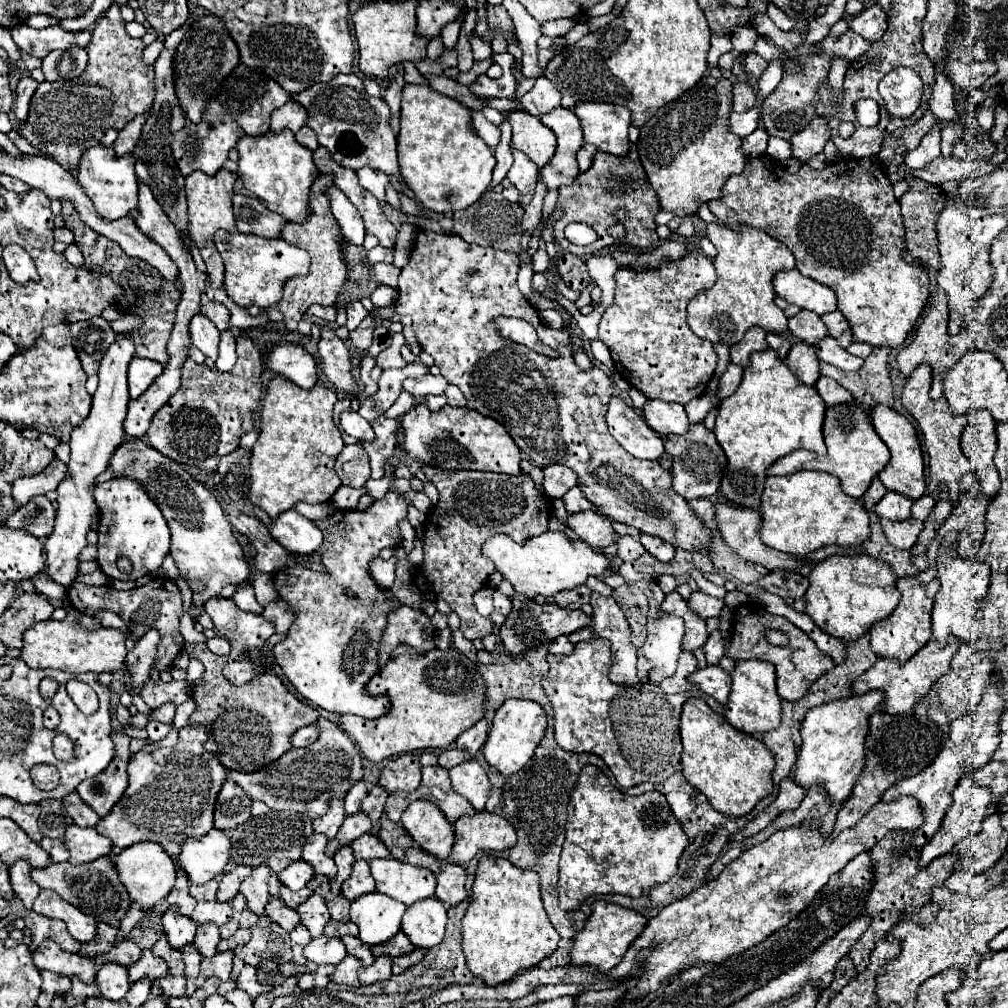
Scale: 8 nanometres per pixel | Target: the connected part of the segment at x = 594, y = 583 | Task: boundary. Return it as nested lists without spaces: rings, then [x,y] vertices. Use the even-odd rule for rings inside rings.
[[[590,577],[588,581],[586,581],[586,585],[592,589],[592,591],[596,591],[596,593],[600,593],[600,595],[612,595],[612,589],[600,579],[600,577]]]

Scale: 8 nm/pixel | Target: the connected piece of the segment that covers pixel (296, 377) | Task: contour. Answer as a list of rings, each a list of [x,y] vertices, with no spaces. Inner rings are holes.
[[[300,345],[272,347],[264,359],[264,367],[278,375],[284,375],[302,389],[312,389],[316,385],[316,361]]]

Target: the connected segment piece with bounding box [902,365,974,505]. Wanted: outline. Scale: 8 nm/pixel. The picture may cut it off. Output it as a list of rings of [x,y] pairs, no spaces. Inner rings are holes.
[[[920,365],[906,381],[904,385],[904,393],[902,393],[902,403],[904,407],[912,413],[914,419],[918,419],[918,425],[924,433],[924,445],[928,451],[928,495],[934,495],[934,501],[946,499],[952,505],[952,497],[956,497],[960,493],[960,485],[962,485],[962,477],[968,471],[974,471],[974,467],[970,467],[970,461],[966,459],[966,455],[962,455],[962,447],[960,447],[960,437],[962,437],[962,427],[966,427],[966,415],[952,415],[948,403],[944,399],[940,401],[932,401],[928,397],[930,391],[930,367],[928,365]]]

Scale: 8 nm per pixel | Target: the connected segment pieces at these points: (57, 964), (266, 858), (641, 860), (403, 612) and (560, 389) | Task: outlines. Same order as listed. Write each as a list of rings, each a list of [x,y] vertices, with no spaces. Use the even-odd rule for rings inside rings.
[[[52,939],[42,941],[42,945],[34,951],[34,963],[38,969],[48,969],[58,975],[78,975],[84,983],[94,983],[94,975],[98,965],[94,959],[84,957],[80,953],[68,953],[62,951]]]
[[[270,811],[266,815],[250,817],[246,823],[238,825],[230,833],[232,841],[232,859],[236,863],[244,863],[250,867],[258,867],[266,863],[272,871],[282,871],[296,859],[300,859],[302,847],[306,839],[314,833],[312,819],[302,813],[290,813],[290,811]]]
[[[586,765],[580,771],[576,789],[572,791],[568,803],[568,821],[565,825],[565,840],[560,855],[560,881],[558,895],[560,907],[564,911],[576,909],[590,895],[620,893],[630,897],[640,897],[648,893],[654,885],[666,883],[676,875],[678,859],[688,845],[688,837],[674,817],[666,797],[660,791],[648,791],[644,795],[632,797],[616,789],[610,779],[594,765]]]
[[[402,605],[394,613],[388,615],[386,633],[382,637],[382,645],[378,649],[378,663],[384,667],[392,655],[392,651],[400,645],[408,645],[418,653],[432,651],[434,645],[434,633],[430,619],[408,605]]]
[[[422,231],[416,237],[416,245],[408,265],[402,267],[400,273],[396,313],[412,317],[416,339],[422,345],[422,351],[434,357],[436,365],[442,371],[442,377],[448,383],[460,387],[460,391],[468,399],[470,409],[476,409],[478,413],[500,421],[512,435],[524,457],[536,461],[540,467],[546,467],[550,463],[564,463],[566,467],[574,469],[578,473],[578,483],[582,485],[584,495],[612,521],[632,525],[648,535],[656,535],[672,543],[674,547],[682,547],[688,551],[704,549],[710,541],[710,533],[688,507],[686,499],[682,499],[672,489],[672,473],[662,469],[658,461],[640,461],[626,453],[618,443],[614,443],[614,437],[608,433],[604,421],[608,401],[614,395],[614,385],[610,377],[598,367],[586,373],[576,367],[570,347],[570,333],[566,329],[552,331],[544,327],[538,311],[518,291],[518,265],[520,261],[516,253],[472,245],[458,235]],[[496,317],[518,317],[528,321],[540,333],[540,341],[556,351],[556,357],[544,357],[536,351],[530,351],[528,347],[522,347],[520,343],[510,343],[510,339],[502,339],[502,335],[498,335],[498,329],[494,327]]]

